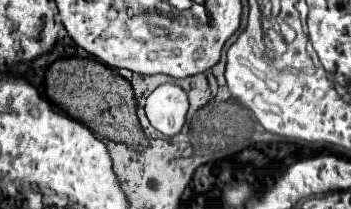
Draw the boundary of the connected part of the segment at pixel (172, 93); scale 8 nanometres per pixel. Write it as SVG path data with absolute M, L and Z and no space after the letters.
M173 83L157 87L145 101L147 119L157 131L161 131L167 137L177 135L183 129L187 111L189 111L187 93Z

